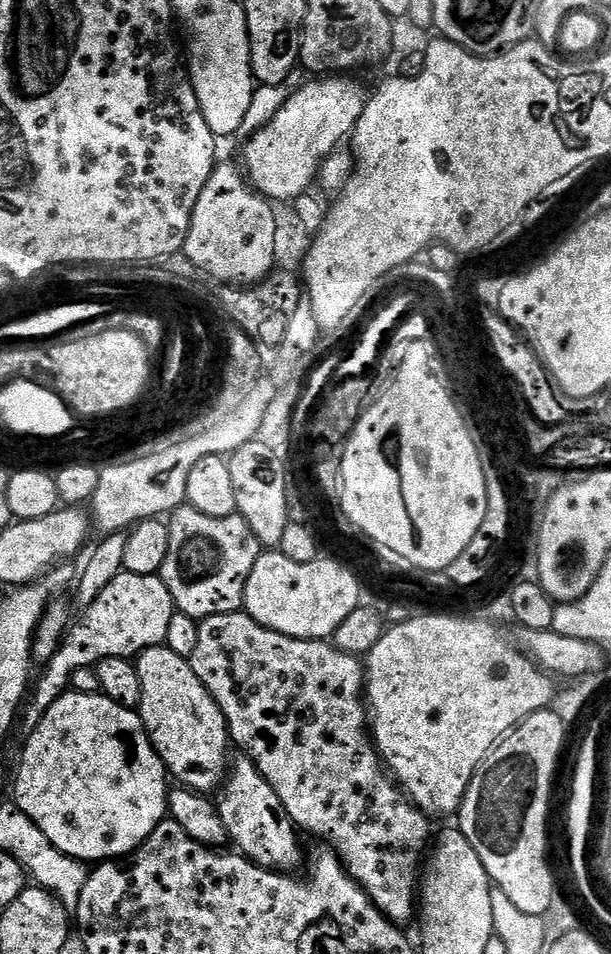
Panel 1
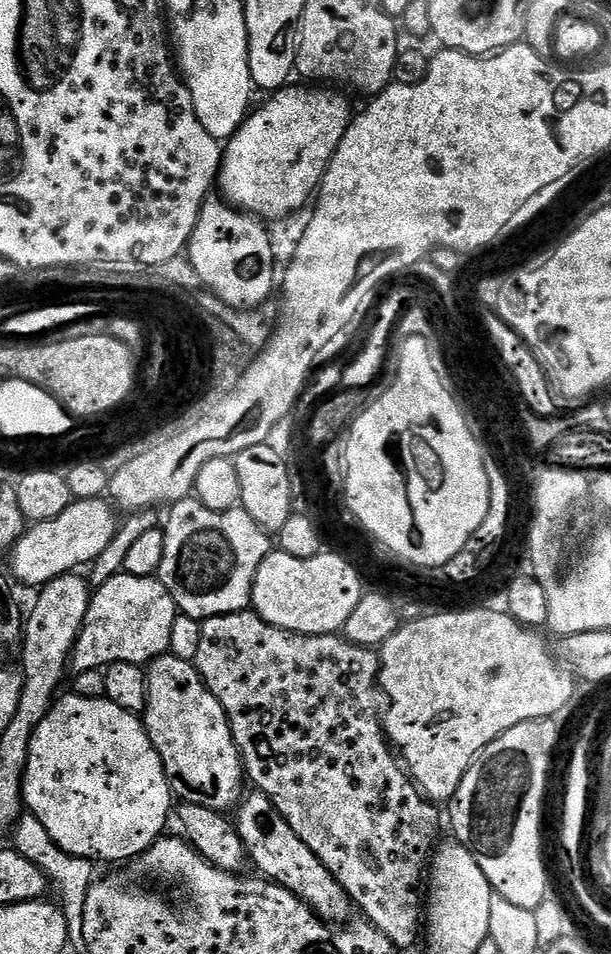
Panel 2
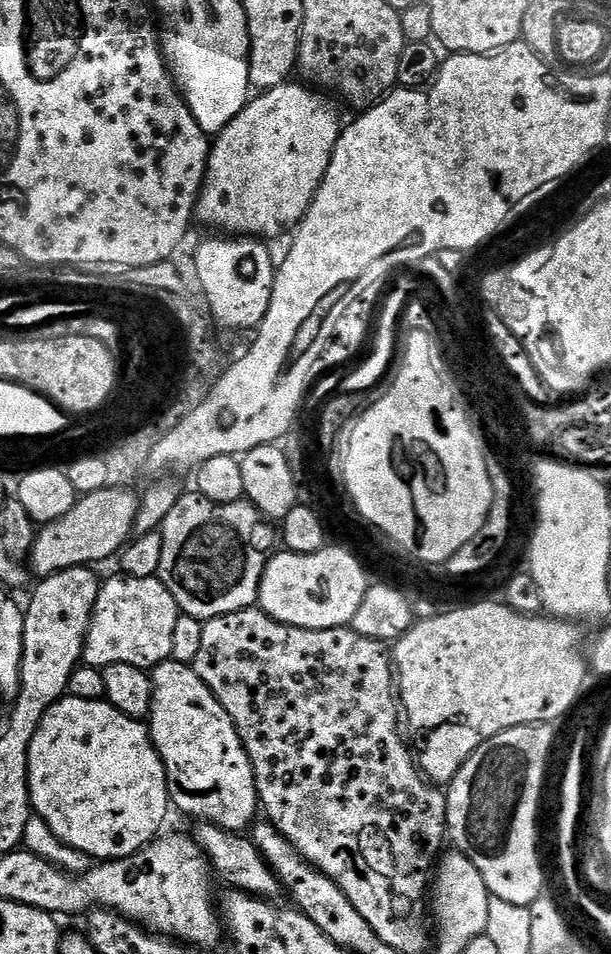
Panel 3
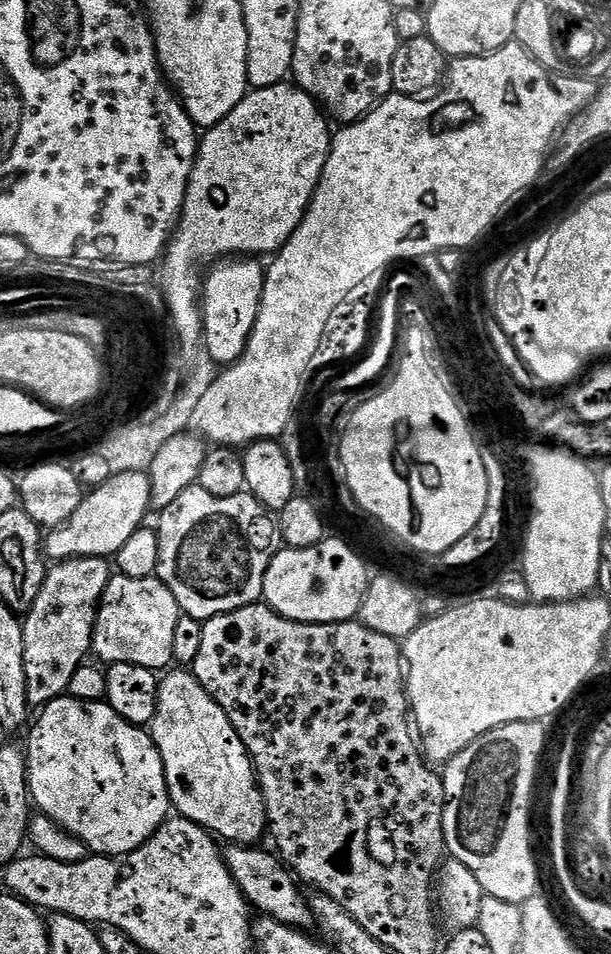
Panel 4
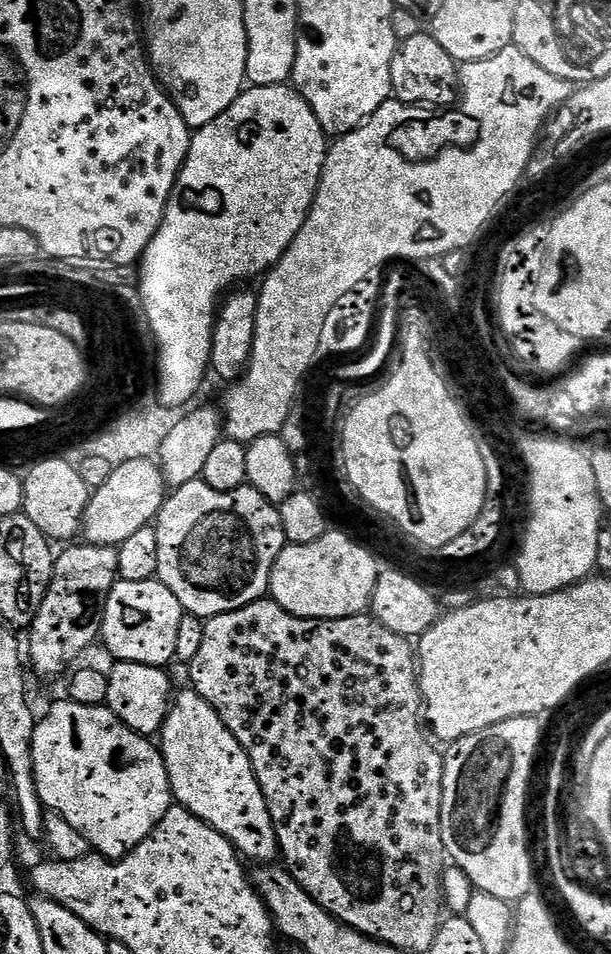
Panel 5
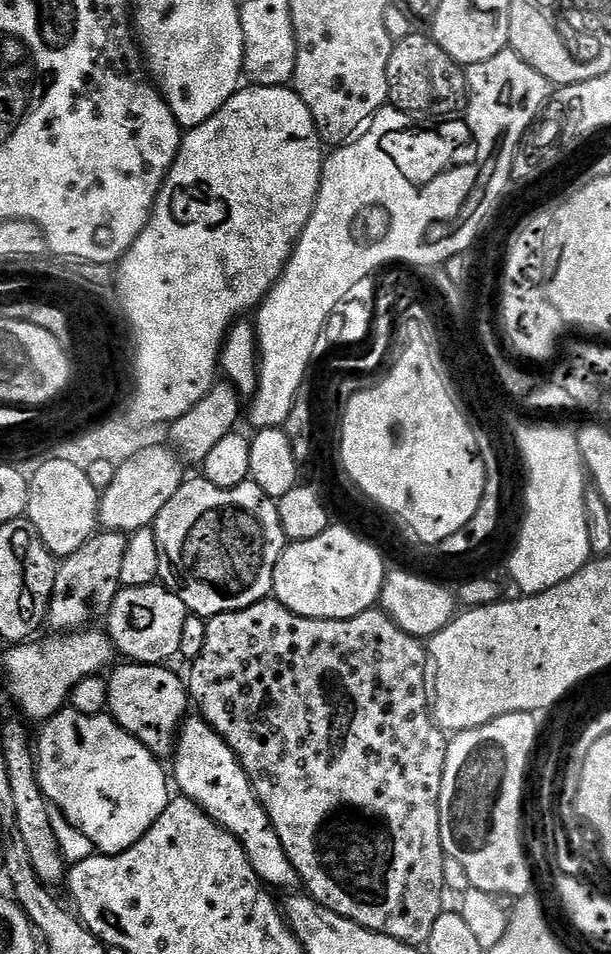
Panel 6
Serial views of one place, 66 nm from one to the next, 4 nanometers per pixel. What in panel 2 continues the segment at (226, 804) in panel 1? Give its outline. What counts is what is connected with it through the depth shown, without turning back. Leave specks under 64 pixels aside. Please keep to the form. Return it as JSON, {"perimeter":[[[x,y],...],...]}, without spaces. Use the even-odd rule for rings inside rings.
{"perimeter":[[[252,790],[241,799],[234,812],[234,823],[242,842],[248,851],[248,859],[251,867],[263,879],[271,880],[273,884],[290,890],[299,900],[305,900],[316,915],[325,922],[344,922],[351,912],[354,912],[352,899],[346,894],[346,890],[322,866],[318,854],[290,830],[290,822],[286,822],[284,815],[270,802],[265,792]]]}

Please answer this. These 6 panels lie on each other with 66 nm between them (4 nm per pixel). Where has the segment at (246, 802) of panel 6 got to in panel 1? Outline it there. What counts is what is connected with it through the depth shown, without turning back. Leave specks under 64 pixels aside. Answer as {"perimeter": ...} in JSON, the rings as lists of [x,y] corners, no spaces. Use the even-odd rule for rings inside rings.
{"perimeter":[[[167,646],[141,652],[135,657],[134,663],[142,682],[142,702],[138,711],[154,750],[164,763],[164,769],[177,785],[205,794],[215,793],[223,785],[230,768],[230,737],[222,710],[216,705],[206,686],[202,686],[198,674],[194,674],[190,661],[174,654],[174,650]]]}

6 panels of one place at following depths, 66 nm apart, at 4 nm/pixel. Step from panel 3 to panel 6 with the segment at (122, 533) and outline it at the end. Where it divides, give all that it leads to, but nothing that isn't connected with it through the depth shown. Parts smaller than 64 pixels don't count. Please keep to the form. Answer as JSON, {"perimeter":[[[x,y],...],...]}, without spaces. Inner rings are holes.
{"perimeter":[[[164,444],[142,450],[138,454],[134,454],[134,458],[123,461],[116,469],[114,482],[110,482],[110,486],[103,489],[100,498],[100,524],[107,531],[125,534],[131,534],[140,528],[155,525],[162,506],[166,506],[166,502],[170,502],[170,498],[174,498],[174,494],[186,479],[183,467],[185,468],[185,465],[179,455]]]}

